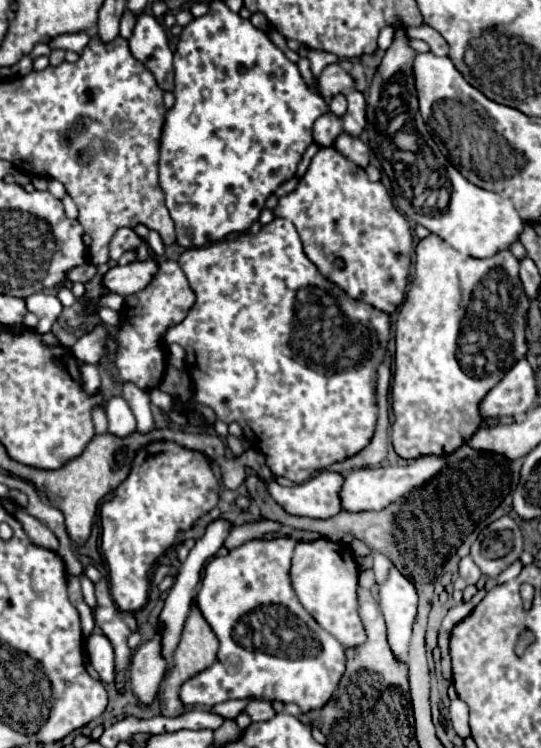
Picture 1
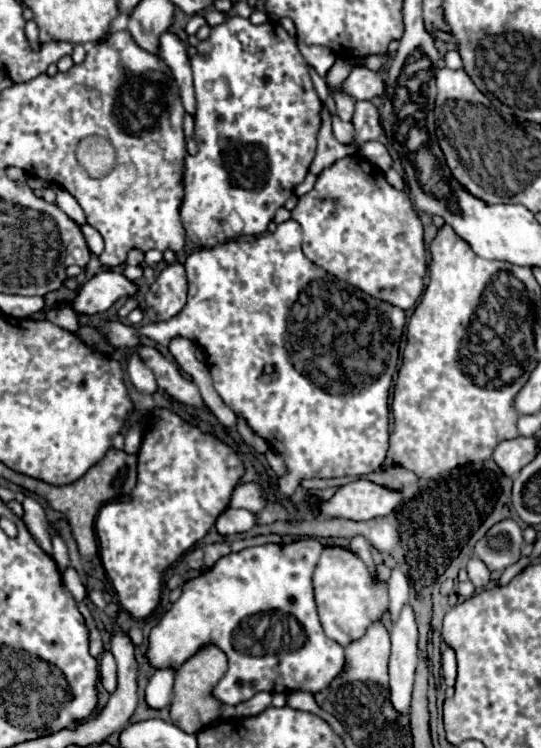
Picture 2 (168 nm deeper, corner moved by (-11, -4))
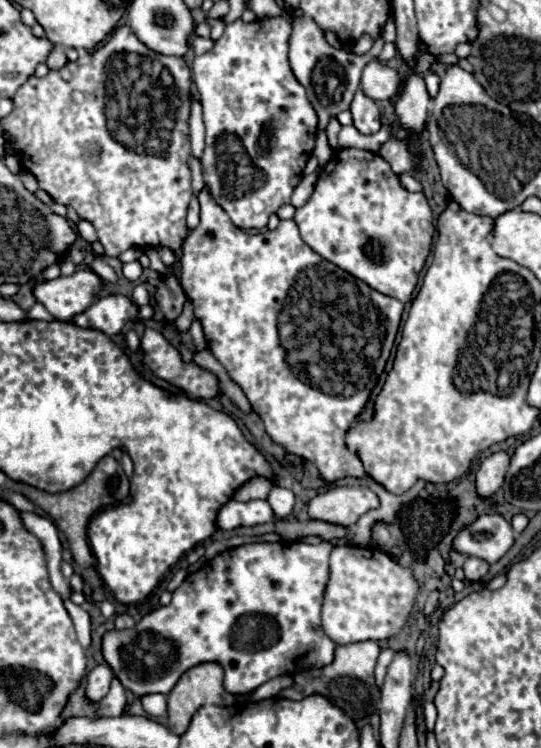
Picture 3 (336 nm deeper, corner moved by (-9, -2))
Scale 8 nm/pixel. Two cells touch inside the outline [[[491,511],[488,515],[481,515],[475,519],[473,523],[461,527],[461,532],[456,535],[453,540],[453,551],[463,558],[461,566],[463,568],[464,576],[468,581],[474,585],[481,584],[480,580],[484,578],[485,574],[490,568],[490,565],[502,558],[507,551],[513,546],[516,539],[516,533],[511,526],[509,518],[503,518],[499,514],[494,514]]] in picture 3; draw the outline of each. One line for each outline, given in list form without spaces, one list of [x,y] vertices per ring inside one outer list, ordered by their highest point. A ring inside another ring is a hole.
[[[491,511],[488,515],[481,515],[473,523],[461,527],[461,532],[453,540],[452,550],[454,553],[459,554],[461,557],[476,556],[493,565],[510,550],[516,539],[516,533],[511,526],[509,518],[506,517],[505,520],[503,516],[494,514],[494,512]]]
[[[468,556],[463,558],[461,562],[463,568],[464,576],[468,581],[474,583],[474,585],[481,584],[480,580],[484,578],[485,574],[490,568],[490,564],[482,558],[477,558],[476,556]]]

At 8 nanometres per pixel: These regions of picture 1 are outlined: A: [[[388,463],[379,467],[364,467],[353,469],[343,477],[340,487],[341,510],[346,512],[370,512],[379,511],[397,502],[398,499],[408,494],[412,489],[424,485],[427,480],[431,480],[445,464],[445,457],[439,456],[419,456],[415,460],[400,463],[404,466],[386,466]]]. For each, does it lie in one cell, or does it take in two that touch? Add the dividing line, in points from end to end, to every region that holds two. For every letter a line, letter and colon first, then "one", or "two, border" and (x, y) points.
A: one

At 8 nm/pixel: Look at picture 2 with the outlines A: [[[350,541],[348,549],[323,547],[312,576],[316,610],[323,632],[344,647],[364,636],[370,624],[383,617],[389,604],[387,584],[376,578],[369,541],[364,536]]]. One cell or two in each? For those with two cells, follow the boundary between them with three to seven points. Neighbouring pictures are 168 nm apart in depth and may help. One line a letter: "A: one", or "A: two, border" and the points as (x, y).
A: two, border (348, 549), (364, 563), (367, 571), (375, 578)

